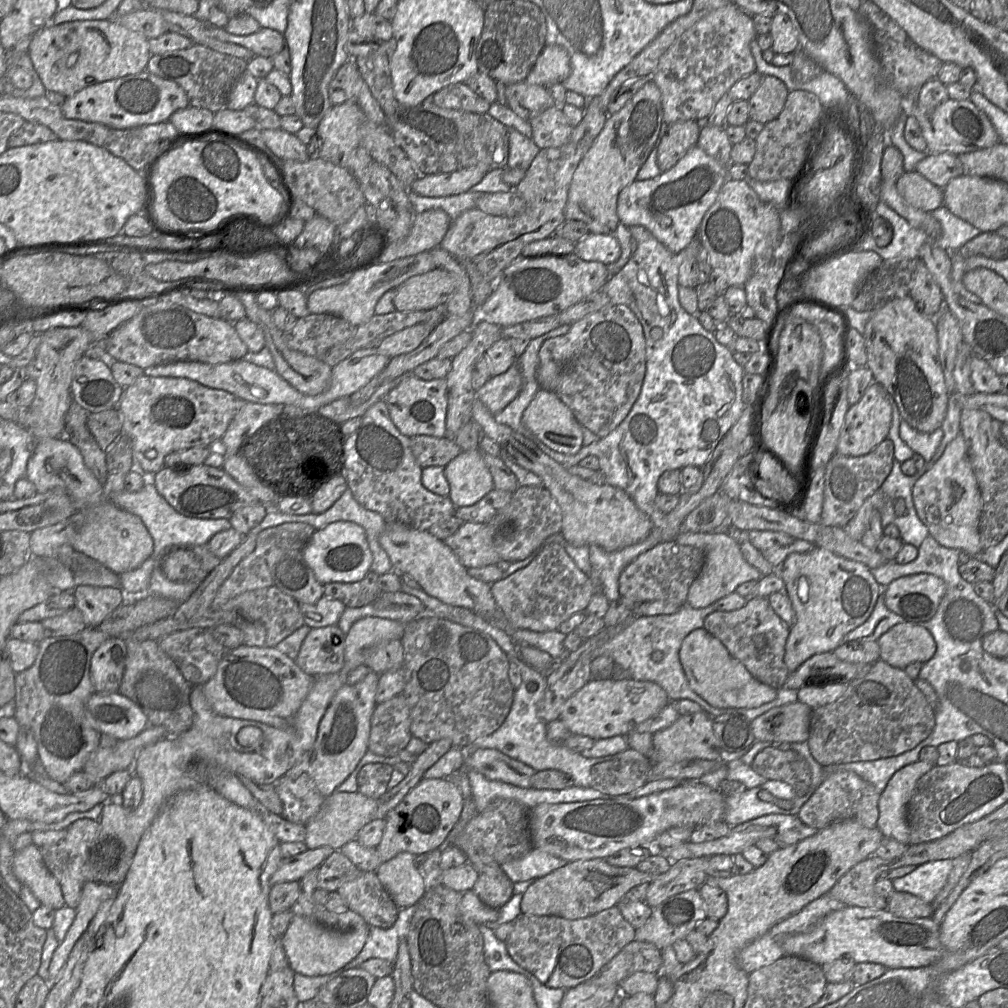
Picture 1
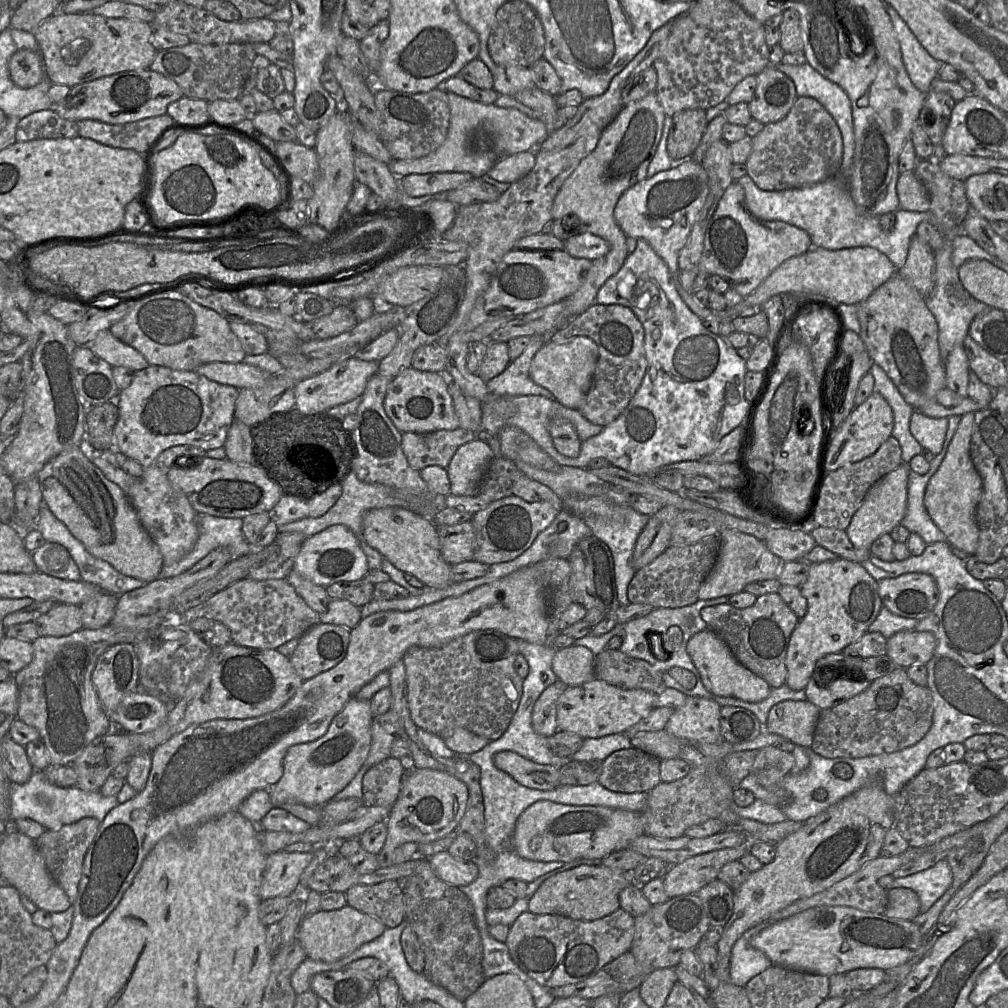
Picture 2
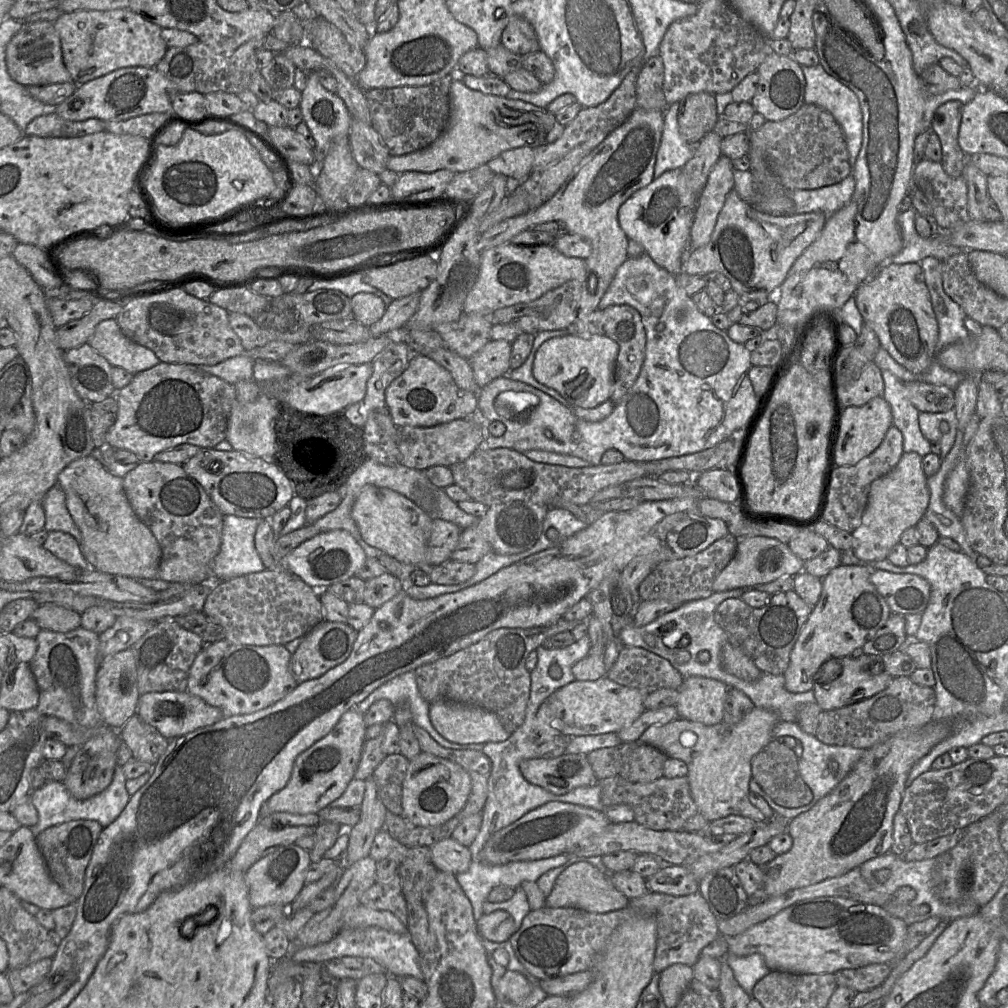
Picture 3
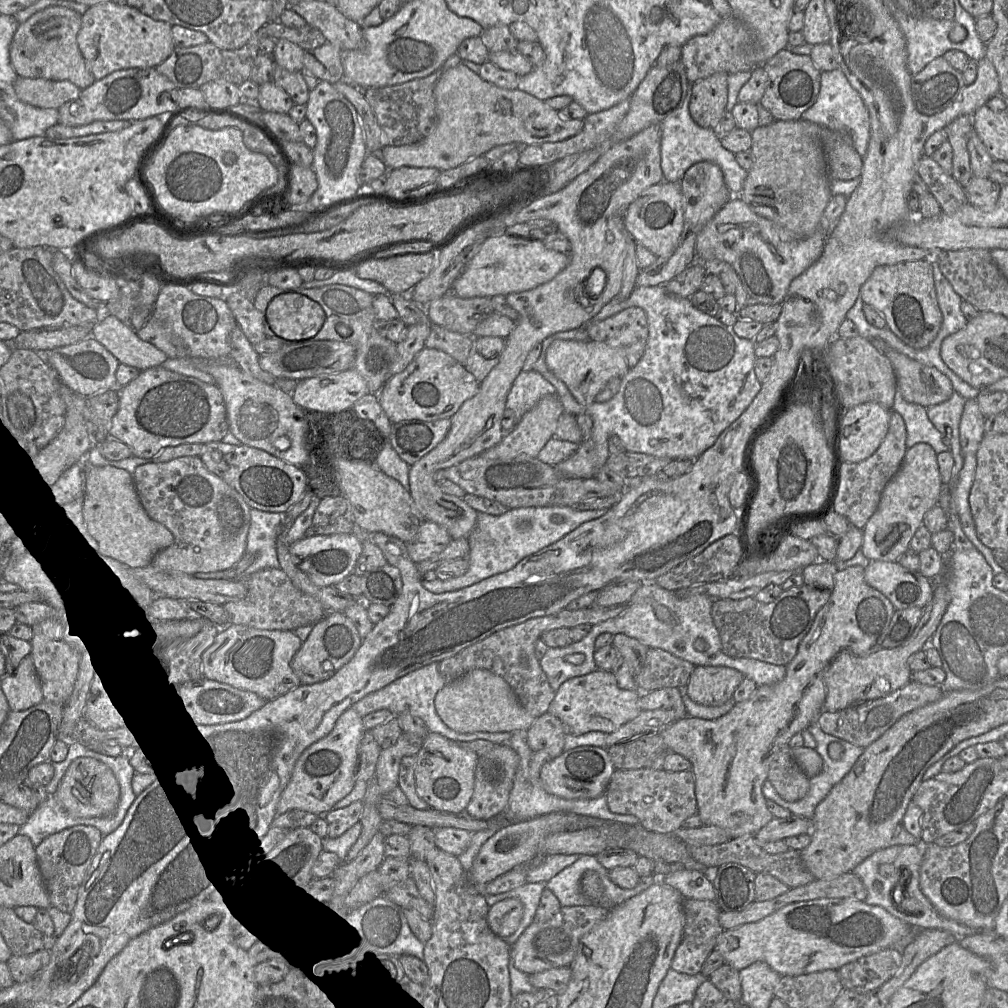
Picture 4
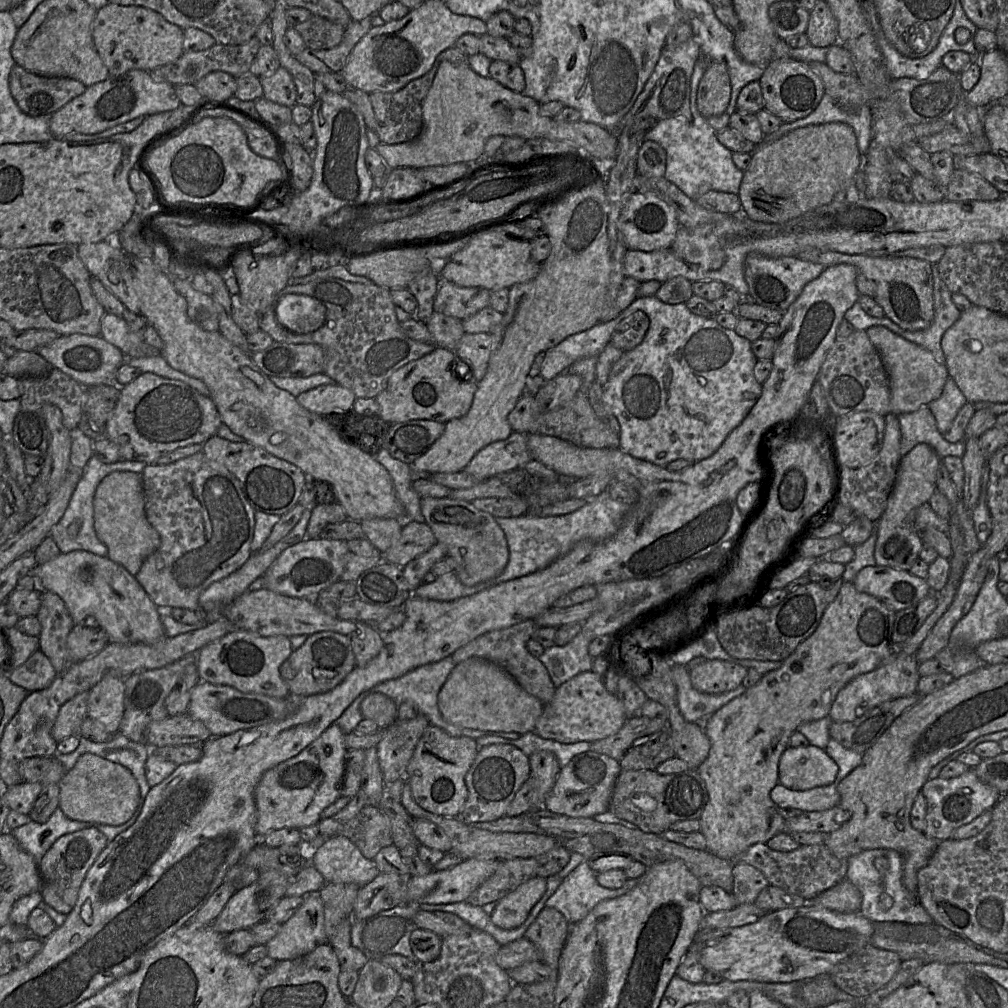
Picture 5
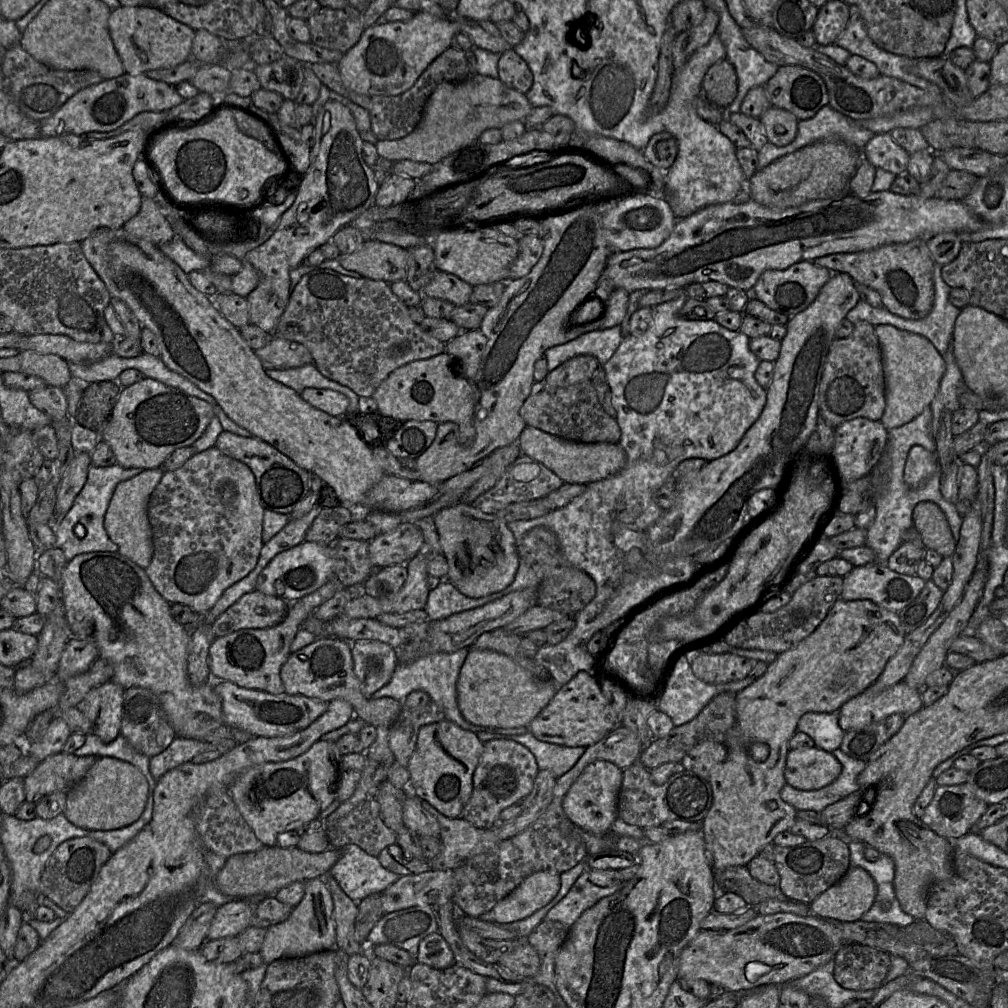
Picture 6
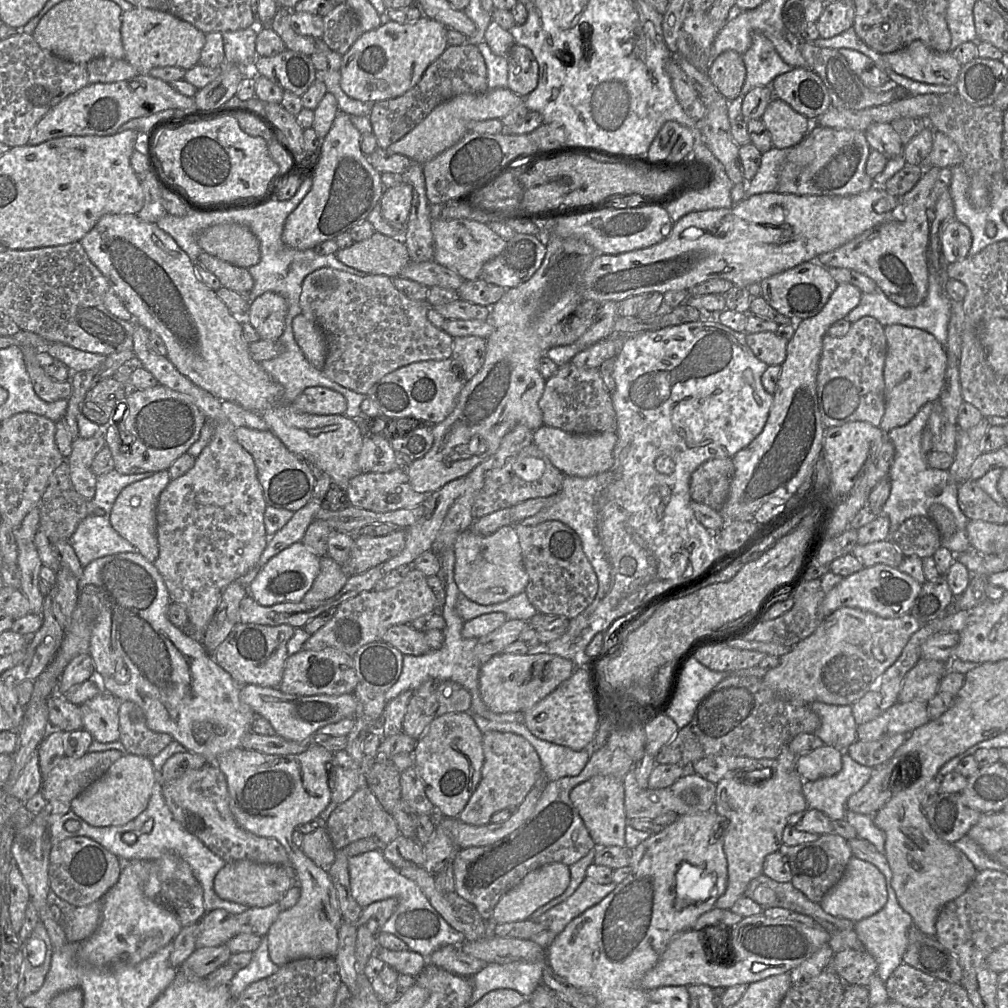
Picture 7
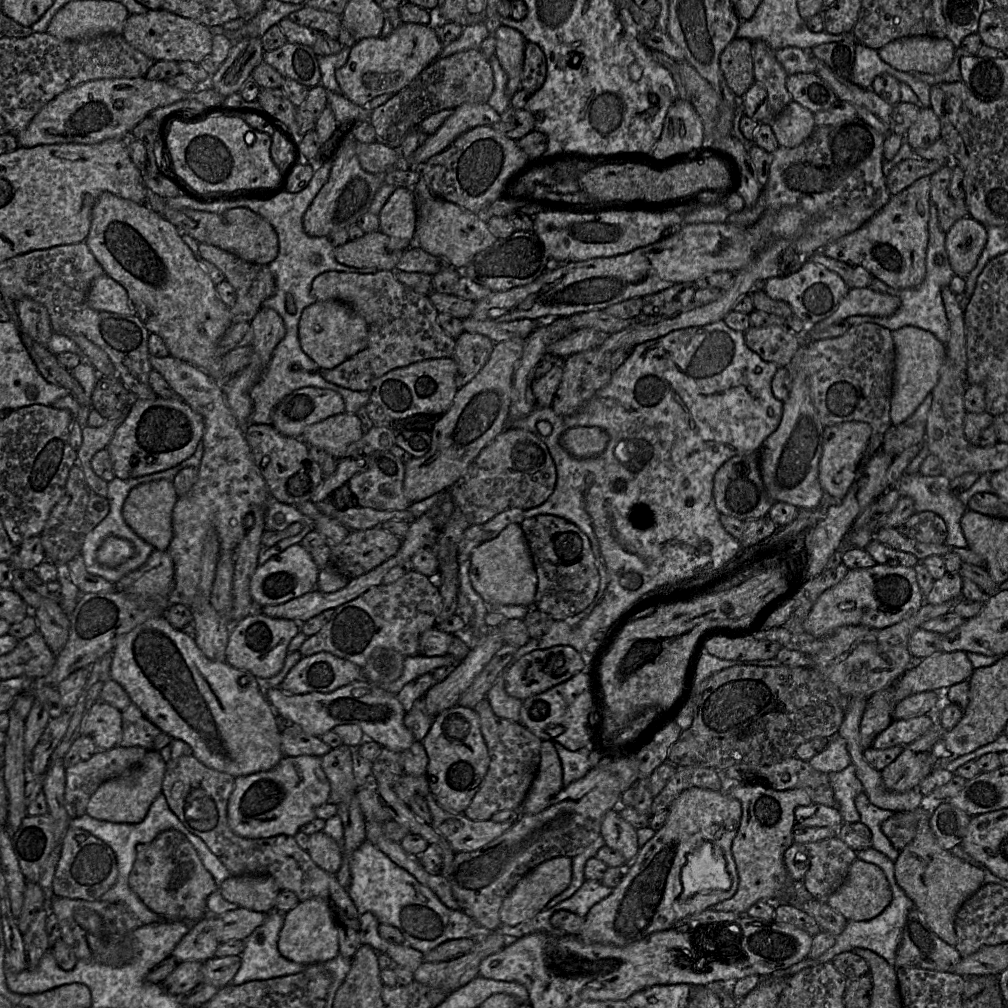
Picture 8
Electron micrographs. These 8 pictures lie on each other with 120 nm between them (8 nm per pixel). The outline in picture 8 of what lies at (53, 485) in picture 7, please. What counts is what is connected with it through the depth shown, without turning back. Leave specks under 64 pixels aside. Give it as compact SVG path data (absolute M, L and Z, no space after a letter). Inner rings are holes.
M74 465L69 472L65 492L52 508L40 534L46 559L53 563L67 564L81 554L85 537L107 516L109 510L108 499L94 493L80 466Z

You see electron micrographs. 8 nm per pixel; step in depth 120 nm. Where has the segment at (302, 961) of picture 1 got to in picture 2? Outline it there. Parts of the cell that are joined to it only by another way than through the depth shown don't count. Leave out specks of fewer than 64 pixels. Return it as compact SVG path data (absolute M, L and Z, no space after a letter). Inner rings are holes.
M348 904L337 910L319 911L304 917L296 932L296 939L305 950L307 958L324 962L337 961L380 936L386 926L374 917L364 914Z

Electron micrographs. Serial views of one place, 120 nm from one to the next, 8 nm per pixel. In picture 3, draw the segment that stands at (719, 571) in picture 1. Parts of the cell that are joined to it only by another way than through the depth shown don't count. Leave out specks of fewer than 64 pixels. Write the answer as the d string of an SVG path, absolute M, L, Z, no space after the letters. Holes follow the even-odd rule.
M744 536L737 539L735 555L715 578L713 592L753 588L781 576L795 576L803 570L805 562L790 550L788 544L765 536Z

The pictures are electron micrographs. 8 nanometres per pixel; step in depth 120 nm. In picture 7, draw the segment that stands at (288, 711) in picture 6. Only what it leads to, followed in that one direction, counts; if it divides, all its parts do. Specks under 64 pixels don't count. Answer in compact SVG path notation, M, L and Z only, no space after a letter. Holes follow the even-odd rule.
M244 685L240 690L241 700L256 716L264 717L273 727L275 734L293 741L311 740L317 730L327 724L346 717L353 717L357 708L354 693L341 695L296 695L284 693L279 687Z

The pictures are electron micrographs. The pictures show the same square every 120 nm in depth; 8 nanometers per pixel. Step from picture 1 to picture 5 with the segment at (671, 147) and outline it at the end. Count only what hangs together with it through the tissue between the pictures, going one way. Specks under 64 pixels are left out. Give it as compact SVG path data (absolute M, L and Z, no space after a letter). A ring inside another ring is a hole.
M709 62L697 91L697 109L705 118L726 113L731 99L731 80L726 66Z

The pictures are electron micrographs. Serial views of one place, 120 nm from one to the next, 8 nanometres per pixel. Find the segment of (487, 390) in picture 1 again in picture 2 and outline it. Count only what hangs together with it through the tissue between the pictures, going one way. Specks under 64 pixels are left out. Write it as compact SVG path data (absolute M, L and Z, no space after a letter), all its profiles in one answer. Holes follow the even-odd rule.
M535 335L524 352L510 362L498 376L486 382L489 393L494 396L543 395L554 398L549 390L536 384L529 375L536 352L547 342L541 335Z

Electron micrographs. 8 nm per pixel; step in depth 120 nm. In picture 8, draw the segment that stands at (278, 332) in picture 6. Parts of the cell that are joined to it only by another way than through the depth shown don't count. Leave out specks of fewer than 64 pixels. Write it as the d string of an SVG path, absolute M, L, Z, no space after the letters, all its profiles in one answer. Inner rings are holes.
M380 270L370 274L327 271L314 278L311 294L318 301L336 300L349 306L361 315L368 327L368 345L332 369L320 369L321 376L328 382L355 391L368 390L371 382L387 372L408 366L414 362L432 358L452 357L456 339L444 332L437 321L438 311L426 295L418 294L400 283L391 270Z

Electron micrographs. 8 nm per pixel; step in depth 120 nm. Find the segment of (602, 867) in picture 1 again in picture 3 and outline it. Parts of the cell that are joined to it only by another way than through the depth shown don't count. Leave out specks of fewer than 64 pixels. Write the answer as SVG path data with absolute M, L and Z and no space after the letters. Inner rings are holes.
M578 862L566 868L556 879L553 889L546 896L547 908L577 908L590 913L608 913L624 910L629 907L630 900L617 891L612 884L609 873L600 871L587 862Z

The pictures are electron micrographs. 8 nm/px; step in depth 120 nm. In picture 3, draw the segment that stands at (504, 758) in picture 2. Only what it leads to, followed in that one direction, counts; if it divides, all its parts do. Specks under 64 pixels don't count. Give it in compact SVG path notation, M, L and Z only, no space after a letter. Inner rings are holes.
M564 753L556 758L531 758L519 762L524 778L547 791L561 795L596 782L587 754Z

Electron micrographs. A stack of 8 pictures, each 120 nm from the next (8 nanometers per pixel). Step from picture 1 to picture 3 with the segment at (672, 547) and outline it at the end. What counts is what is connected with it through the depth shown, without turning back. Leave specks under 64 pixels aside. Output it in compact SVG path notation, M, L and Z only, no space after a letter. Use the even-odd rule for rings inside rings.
M728 533L693 556L656 564L637 588L640 600L667 600L672 604L684 604L709 597L713 593L712 585L715 578L735 555L737 541L735 536Z

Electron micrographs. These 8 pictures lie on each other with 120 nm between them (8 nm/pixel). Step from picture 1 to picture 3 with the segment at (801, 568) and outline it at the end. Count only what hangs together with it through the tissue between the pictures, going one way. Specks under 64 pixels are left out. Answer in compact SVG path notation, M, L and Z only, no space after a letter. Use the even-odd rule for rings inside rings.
M838 565L822 578L822 592L795 642L784 672L785 688L791 693L813 689L814 676L831 658L858 653L892 614L870 582L871 570L858 565Z

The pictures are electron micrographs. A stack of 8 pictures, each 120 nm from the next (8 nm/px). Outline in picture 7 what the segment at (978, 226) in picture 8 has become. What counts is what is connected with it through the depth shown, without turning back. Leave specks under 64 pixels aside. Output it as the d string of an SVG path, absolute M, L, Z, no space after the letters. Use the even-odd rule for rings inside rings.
M956 219L950 221L941 235L941 252L946 261L954 263L966 258L971 245L969 228Z

